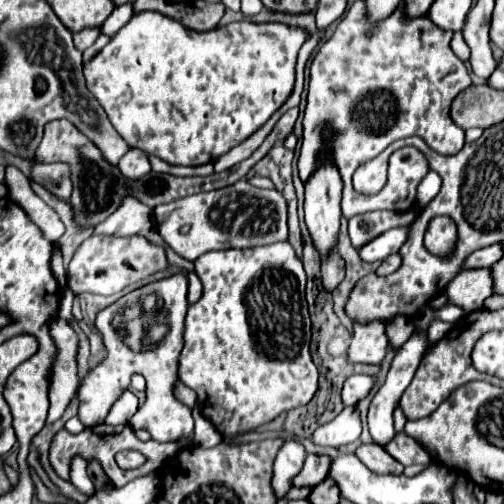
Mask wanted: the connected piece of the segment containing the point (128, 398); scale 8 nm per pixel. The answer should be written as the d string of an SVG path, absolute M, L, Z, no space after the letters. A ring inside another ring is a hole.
M125 390L119 400L111 406L107 418L105 418L105 424L111 424L111 426L119 426L119 424L127 424L129 418L137 412L137 396L131 392L131 390Z

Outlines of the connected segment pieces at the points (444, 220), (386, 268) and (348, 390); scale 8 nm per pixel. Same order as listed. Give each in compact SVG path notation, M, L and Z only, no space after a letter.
M437 216L429 222L427 232L425 232L425 246L429 252L435 254L445 254L447 248L451 252L453 244L457 238L457 228L455 222L447 216Z
M393 254L393 256L389 256L389 258L383 260L383 264L377 268L375 274L377 274L377 276L389 276L389 274L393 274L399 266L401 266L401 256L399 256L399 254Z
M353 375L343 386L343 404L345 406L353 406L357 404L361 398L367 396L367 392L373 386L373 376Z

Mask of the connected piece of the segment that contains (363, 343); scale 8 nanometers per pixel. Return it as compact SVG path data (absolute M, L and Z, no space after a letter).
M353 320L353 338L347 352L349 362L379 364L387 352L387 346L385 324L381 324L381 320L373 320L373 324L357 324L357 320Z

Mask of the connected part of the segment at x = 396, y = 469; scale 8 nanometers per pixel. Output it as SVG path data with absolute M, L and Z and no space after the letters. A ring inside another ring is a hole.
M361 444L355 450L355 456L375 474L401 474L403 466L397 464L381 446L377 444Z

